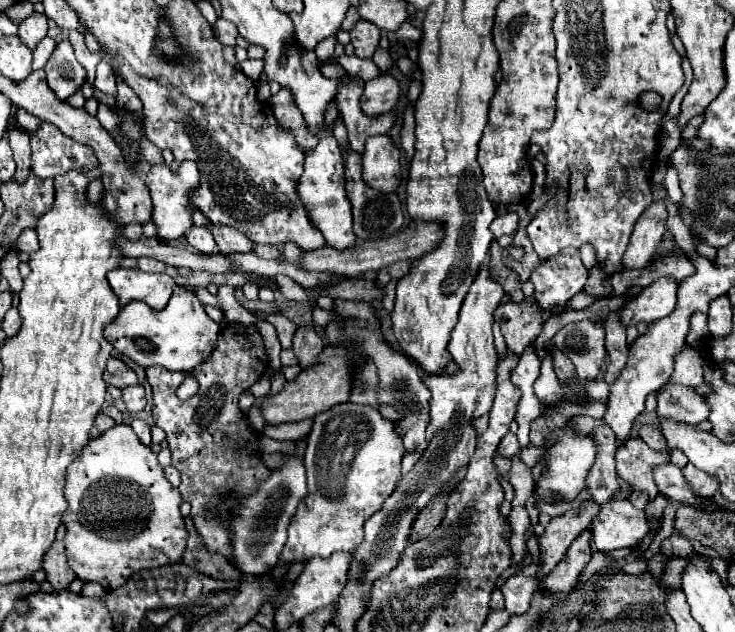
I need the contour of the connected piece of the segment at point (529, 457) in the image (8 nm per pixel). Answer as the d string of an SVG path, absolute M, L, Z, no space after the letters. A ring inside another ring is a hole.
M529 446L529 448L526 448L520 452L521 460L523 460L527 466L533 468L539 461L539 458L543 455L543 452L545 452L545 446Z

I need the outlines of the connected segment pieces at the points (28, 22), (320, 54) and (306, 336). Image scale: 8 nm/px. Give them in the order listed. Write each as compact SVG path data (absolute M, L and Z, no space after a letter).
M31 14L29 18L25 18L19 24L19 32L17 36L31 48L35 50L35 46L39 44L41 38L47 36L47 16L45 14Z
M327 38L327 42L321 42L319 48L315 48L315 54L321 64L333 62L335 48L335 38Z
M299 328L293 338L293 352L299 360L299 366L305 370L323 352L323 342L313 328Z

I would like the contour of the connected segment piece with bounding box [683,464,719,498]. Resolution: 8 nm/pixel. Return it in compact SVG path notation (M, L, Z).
M691 464L685 466L683 478L685 478L685 482L689 484L689 488L691 488L697 496L701 496L701 498L711 498L711 496L717 492L717 488L719 488L717 482L715 482L715 478L711 478L709 474L703 474L701 470L697 470L697 468L691 466Z

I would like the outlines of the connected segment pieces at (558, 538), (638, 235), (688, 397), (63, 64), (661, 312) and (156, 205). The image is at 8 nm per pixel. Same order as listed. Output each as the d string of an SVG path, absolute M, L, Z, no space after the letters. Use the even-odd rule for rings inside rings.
M585 500L577 508L571 508L569 512L551 518L551 522L545 528L545 534L539 538L541 554L543 554L543 568L539 572L539 578L543 578L555 568L555 564L565 556L573 538L589 530L599 510L601 504L597 504L595 500Z
M653 202L647 212L639 216L629 246L623 254L625 268L647 268L653 262L655 252L665 236L665 220L667 210L663 202Z
M665 384L663 392L659 394L659 406L657 416L659 420L671 418L681 424L699 424L707 420L707 406L703 402L703 396L695 394L689 386L671 386Z
M63 40L55 46L55 50L43 70L47 72L47 82L59 100L67 100L87 80L87 72L77 62L69 40Z
M657 278L653 284L641 290L623 310L623 324L651 324L659 318L669 316L677 304L679 284L671 278Z
M185 160L177 168L177 172L173 172L165 164L153 164L151 170L147 172L145 184L151 190L151 198L153 198L153 222L159 228L159 238L165 240L165 242L181 238L187 232L187 228L193 226L191 202L189 200L191 200L193 192L199 188L199 170L197 170L197 164L191 162L191 160Z

